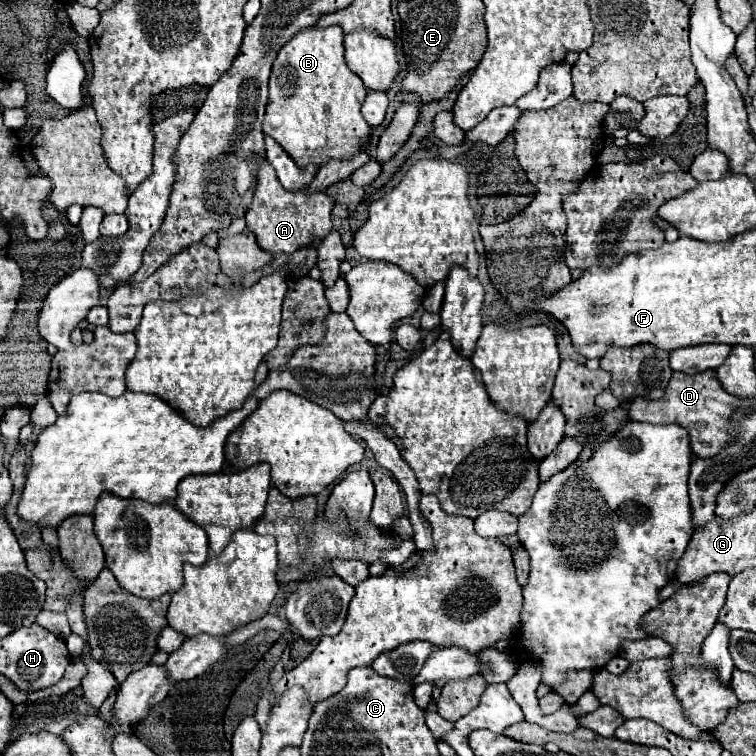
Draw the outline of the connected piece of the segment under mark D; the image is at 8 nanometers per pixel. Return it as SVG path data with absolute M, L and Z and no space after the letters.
M702 371L696 375L674 373L662 399L638 397L628 407L628 419L644 423L678 423L688 431L690 447L696 457L712 457L732 441L730 417L740 407L740 399L728 395L716 379L716 371Z

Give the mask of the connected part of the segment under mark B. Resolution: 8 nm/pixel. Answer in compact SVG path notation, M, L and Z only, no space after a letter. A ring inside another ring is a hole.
M340 25L306 27L282 45L272 65L264 133L274 137L300 167L308 161L320 167L330 159L352 157L372 129L360 113L366 87L348 69L342 39Z

